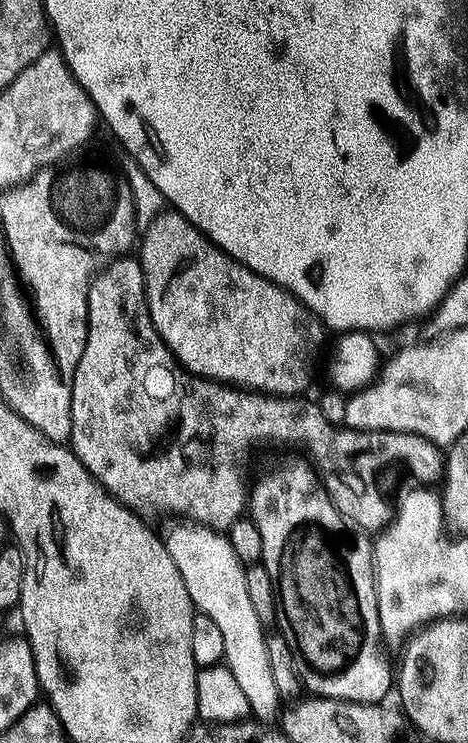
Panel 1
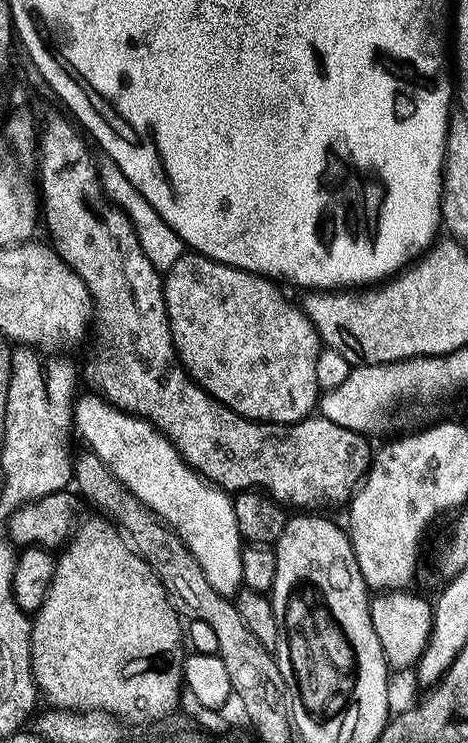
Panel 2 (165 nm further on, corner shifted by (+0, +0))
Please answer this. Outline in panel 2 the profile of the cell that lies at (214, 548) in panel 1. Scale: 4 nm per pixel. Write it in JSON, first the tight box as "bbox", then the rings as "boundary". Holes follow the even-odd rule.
{"bbox":[74,394,242,598],"boundary":[[[88,394],[85,400],[77,399],[74,404],[74,428],[84,435],[89,449],[96,454],[106,467],[114,473],[120,483],[159,516],[169,528],[180,535],[182,542],[194,554],[198,566],[202,566],[202,574],[206,574],[206,582],[218,590],[218,594],[232,598],[240,590],[242,578],[242,539],[235,518],[233,497],[224,489],[216,487],[210,480],[204,479],[195,472],[181,457],[180,451],[168,441],[168,437],[140,416],[130,416],[121,408],[109,404],[99,394]]]}

